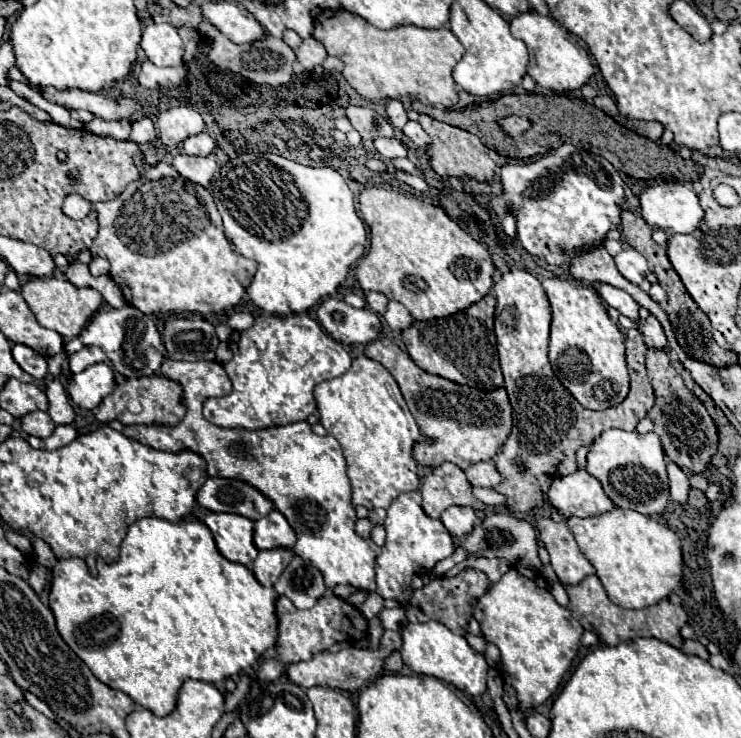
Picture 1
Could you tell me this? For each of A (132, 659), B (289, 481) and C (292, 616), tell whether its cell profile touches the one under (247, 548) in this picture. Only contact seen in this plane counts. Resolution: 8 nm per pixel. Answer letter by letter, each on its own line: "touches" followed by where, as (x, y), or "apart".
A: touches (220, 552)
B: apart
C: apart

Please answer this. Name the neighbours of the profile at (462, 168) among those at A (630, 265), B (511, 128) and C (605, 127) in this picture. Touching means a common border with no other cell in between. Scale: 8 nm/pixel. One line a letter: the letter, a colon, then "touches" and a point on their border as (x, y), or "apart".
A: apart
B: apart
C: touches (456, 127)

